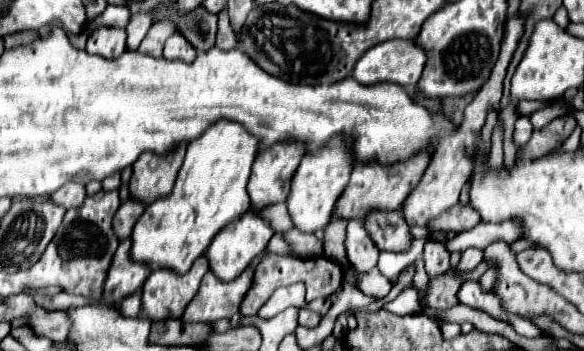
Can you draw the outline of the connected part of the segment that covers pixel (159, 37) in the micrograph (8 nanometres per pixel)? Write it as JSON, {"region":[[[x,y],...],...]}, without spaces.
{"region":[[[162,20],[162,22],[154,24],[154,26],[148,30],[148,34],[146,34],[146,38],[142,40],[142,44],[140,44],[138,50],[144,52],[144,54],[162,56],[162,46],[164,46],[166,38],[176,32],[174,28],[176,28],[176,24],[170,22],[170,20]]]}

